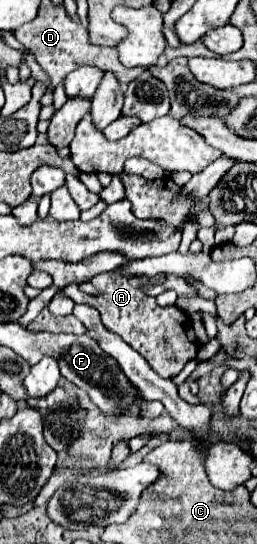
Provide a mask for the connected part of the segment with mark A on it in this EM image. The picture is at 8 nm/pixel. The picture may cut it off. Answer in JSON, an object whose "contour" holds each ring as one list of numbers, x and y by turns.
{"contour":[[117,268,113,272,97,274,93,278,93,286,99,290,97,296,83,294,73,284,67,286,63,292,69,298,73,298,73,302,77,302,77,304,81,302,81,304,89,304,89,306,97,308,107,330,119,334,125,342,129,342,131,348,135,348,159,376,173,378,181,372,181,368,185,366,187,360,195,358,197,338,195,338,193,326,191,326,191,320,183,310,179,310,177,306,163,308,155,302,154,297,149,297,143,292,145,286,165,282,165,278,167,278,165,274,157,274,157,276,121,276,119,268]]}

